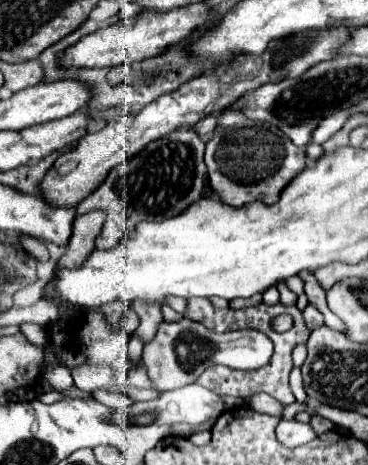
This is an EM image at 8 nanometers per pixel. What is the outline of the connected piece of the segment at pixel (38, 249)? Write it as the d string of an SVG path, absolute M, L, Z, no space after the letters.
M18 235L22 247L27 250L31 255L36 257L39 261L47 261L50 255L46 247L39 243L35 238L26 235Z

